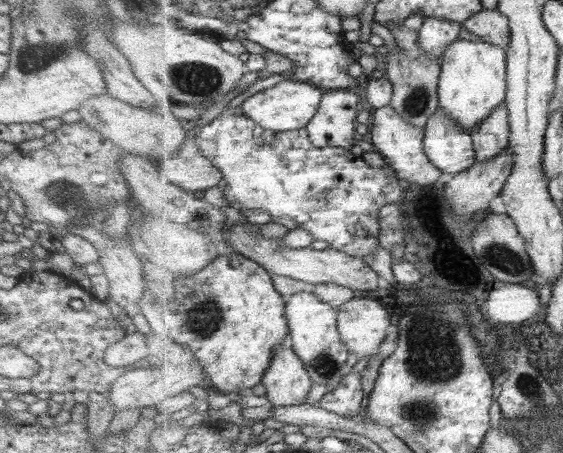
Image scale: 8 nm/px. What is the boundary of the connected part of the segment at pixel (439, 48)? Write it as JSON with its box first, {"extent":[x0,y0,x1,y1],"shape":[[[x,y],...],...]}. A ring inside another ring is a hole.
{"extent":[418,18,459,63],"shape":[[[425,18],[418,32],[422,48],[441,63],[445,50],[459,39],[459,31],[459,22],[443,18]]]}

